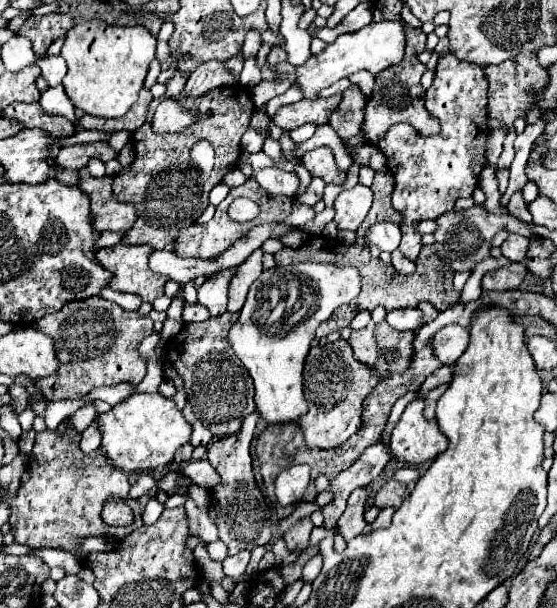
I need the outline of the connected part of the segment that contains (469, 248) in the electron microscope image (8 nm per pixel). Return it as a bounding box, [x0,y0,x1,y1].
[434,205,540,271]

